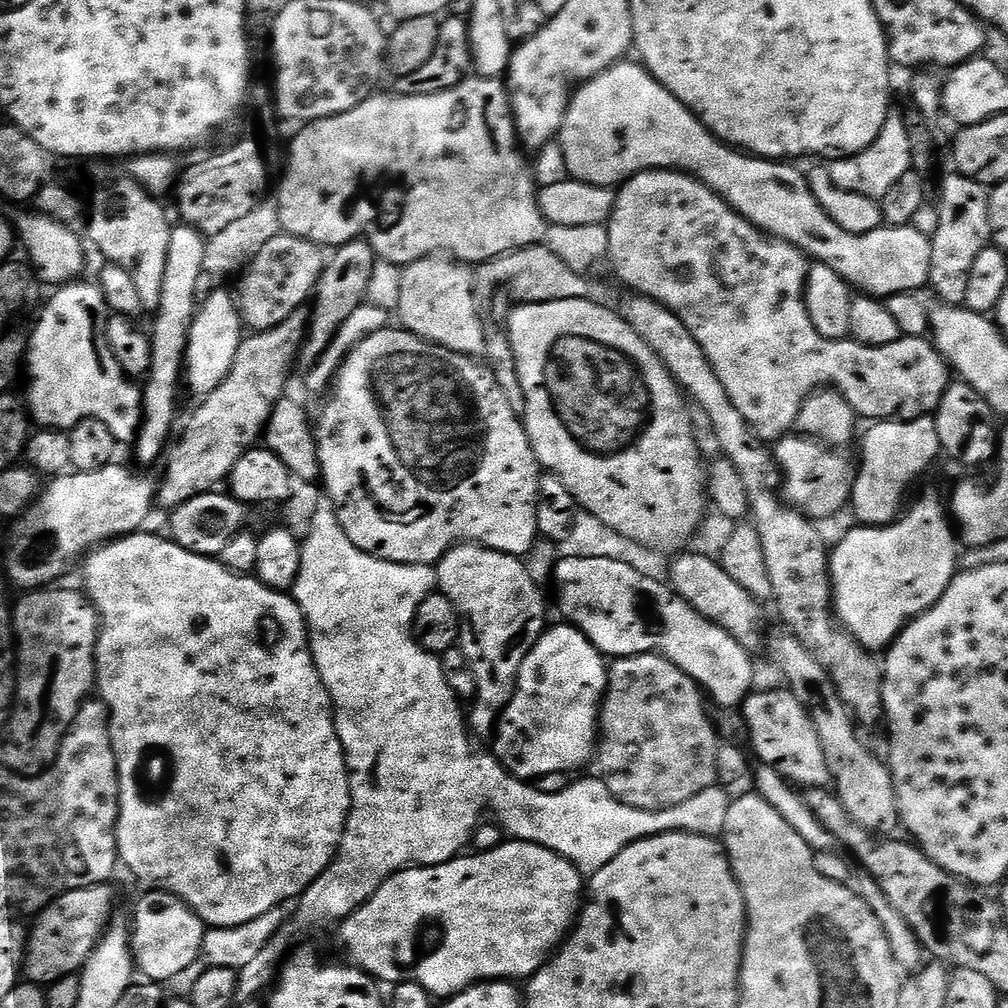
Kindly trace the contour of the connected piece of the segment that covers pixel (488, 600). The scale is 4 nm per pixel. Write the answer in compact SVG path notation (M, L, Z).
M456 544L452 549L445 554L442 559L434 565L436 570L436 583L439 591L446 598L450 598L450 602L454 602L454 606L460 611L460 642L459 647L463 648L468 664L472 667L472 673L476 678L476 699L471 705L470 711L467 713L466 719L468 721L469 729L477 737L488 736L491 737L496 731L497 723L500 719L500 713L504 711L504 708L510 702L512 697L512 690L520 673L520 667L522 662L526 658L526 654L530 654L530 650L540 641L541 636L544 635L546 629L549 627L550 621L548 621L548 604L544 601L541 585L534 582L534 578L530 578L528 573L528 565L521 557L511 556L505 552L499 552L493 548L483 548L480 544Z

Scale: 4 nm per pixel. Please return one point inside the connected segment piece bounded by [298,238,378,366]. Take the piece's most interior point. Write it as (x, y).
(342, 288)

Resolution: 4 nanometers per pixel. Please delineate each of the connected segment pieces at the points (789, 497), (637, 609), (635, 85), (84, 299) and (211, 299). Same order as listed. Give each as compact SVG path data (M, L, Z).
M789 434L774 444L774 455L780 465L782 495L793 508L817 522L849 507L852 483L856 481L856 468L843 456L843 451L815 438Z
M566 557L556 561L554 585L556 600L565 621L579 628L605 658L637 656L647 652L659 652L674 662L687 676L691 676L701 689L724 710L736 710L745 698L754 691L756 668L752 665L753 653L744 648L724 628L696 612L681 596L677 596L669 585L654 581L646 574L640 574L632 563L615 561L612 558Z
M621 62L612 68L607 68L602 74L598 74L594 79L581 83L577 87L572 103L568 105L568 113L564 119L564 124L560 127L558 143L561 146L562 154L565 155L568 174L571 179L581 180L587 184L594 186L602 186L603 188L615 189L617 186L629 180L634 174L645 172L646 170L658 170L659 168L669 168L671 172L686 172L689 176L693 176L696 180L701 180L706 187L714 190L719 196L735 209L740 216L746 217L752 224L763 229L769 236L777 236L798 246L803 252L807 252L813 261L821 264L830 264L835 268L836 272L842 279L846 281L853 289L859 290L861 293L877 298L887 298L898 294L899 292L918 292L921 291L929 283L930 266L932 265L932 241L929 233L926 231L919 232L916 226L907 228L890 228L882 226L878 230L874 230L870 234L850 234L846 230L842 230L842 226L838 226L838 222L834 222L834 218L830 218L830 214L826 214L826 210L822 210L822 206L818 202L813 185L799 172L796 168L791 168L791 163L781 162L778 160L766 160L758 156L753 156L743 150L737 150L731 144L724 143L723 140L717 138L703 122L698 119L695 112L686 107L678 98L674 98L674 94L670 94L670 90L666 90L666 86L662 86L657 80L648 73L643 63L628 64L629 62Z
M84 278L57 287L48 300L48 305L40 312L40 321L36 329L26 340L26 376L28 372L28 396L26 407L33 421L37 420L40 428L58 428L71 430L83 420L106 422L110 434L116 436L117 445L131 445L140 433L144 422L144 398L142 388L135 379L125 376L106 334L108 325L108 303L102 290L95 283L87 284Z
M217 287L196 309L196 317L192 320L192 329L188 335L188 349L184 351L184 372L186 388L203 398L214 394L218 386L230 374L230 366L234 366L234 358L238 358L238 346L244 341L246 325L240 319L240 306L235 295Z

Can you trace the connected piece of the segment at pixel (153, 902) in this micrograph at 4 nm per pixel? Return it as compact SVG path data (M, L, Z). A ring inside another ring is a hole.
M159 890L145 891L145 896L136 904L136 913L130 916L130 927L132 929L132 963L135 971L140 972L145 981L165 982L172 980L175 976L183 974L187 968L192 968L201 959L203 950L203 938L206 925L200 915L188 907L184 901L179 900L173 892L162 892Z

